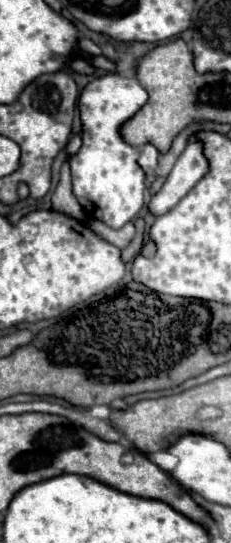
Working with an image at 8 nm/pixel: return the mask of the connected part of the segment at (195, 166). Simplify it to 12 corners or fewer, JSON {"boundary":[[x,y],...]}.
{"boundary":[[199,142],[187,144],[149,212],[163,216],[207,174]]}

